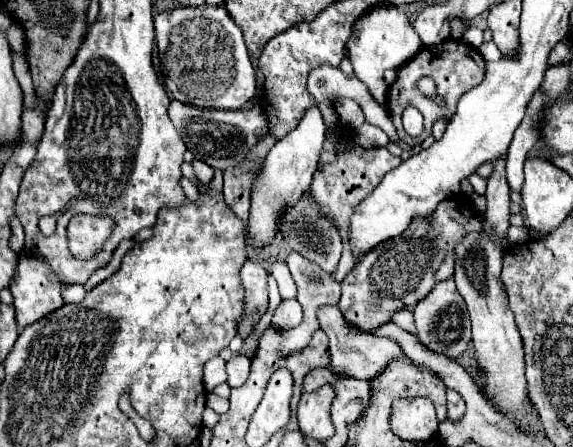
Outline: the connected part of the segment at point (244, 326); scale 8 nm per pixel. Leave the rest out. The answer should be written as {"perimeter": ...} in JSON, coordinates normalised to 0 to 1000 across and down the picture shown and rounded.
{"perimeter":[[[431,582],[421,600],[421,626],[428,644],[428,698],[421,720],[414,725],[414,747],[421,756],[431,756],[469,685],[466,604],[452,586]]]}

